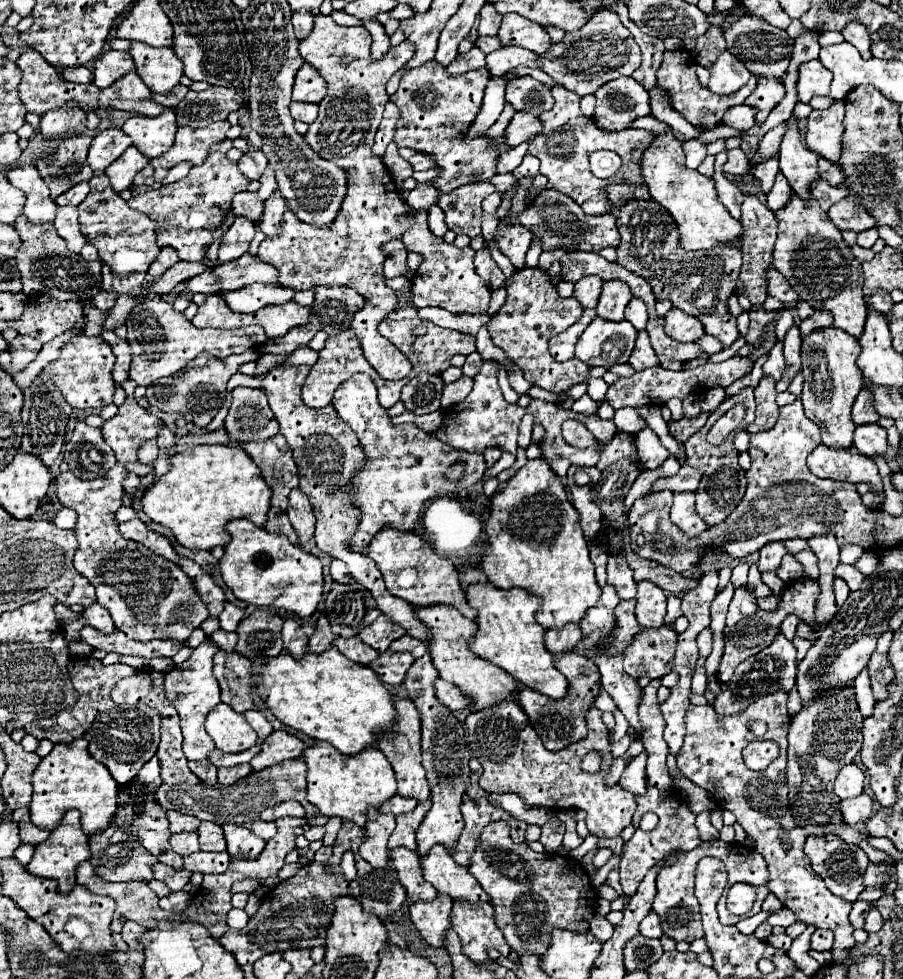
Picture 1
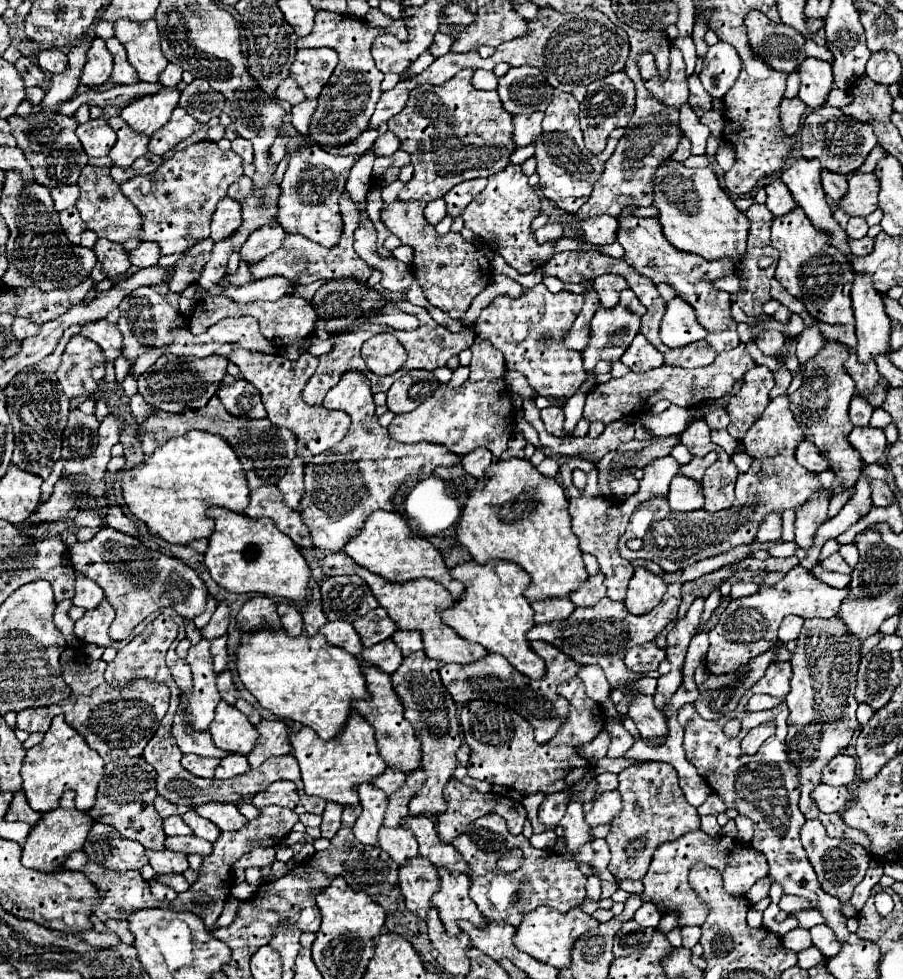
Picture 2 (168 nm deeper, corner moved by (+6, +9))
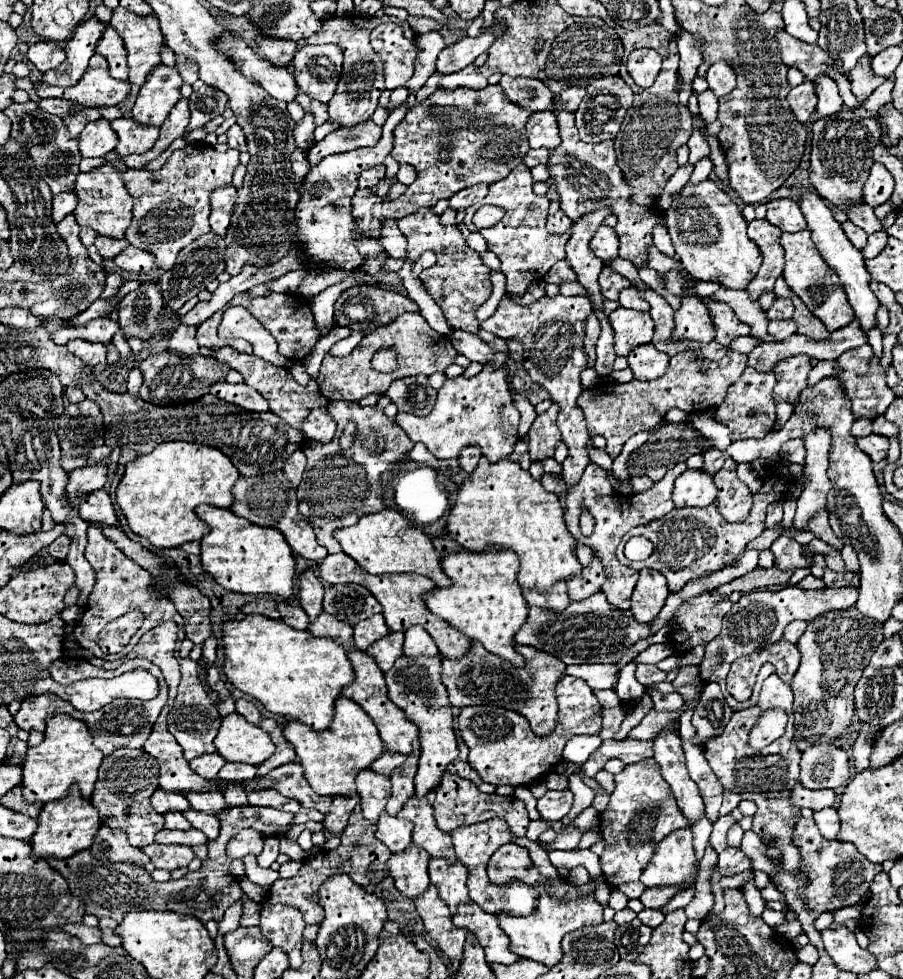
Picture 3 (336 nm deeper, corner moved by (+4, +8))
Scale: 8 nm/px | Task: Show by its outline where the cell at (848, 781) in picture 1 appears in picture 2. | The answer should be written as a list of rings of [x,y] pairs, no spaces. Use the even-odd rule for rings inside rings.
[[[836,755],[822,771],[822,783],[826,785],[850,785],[856,777],[856,761],[850,755]]]

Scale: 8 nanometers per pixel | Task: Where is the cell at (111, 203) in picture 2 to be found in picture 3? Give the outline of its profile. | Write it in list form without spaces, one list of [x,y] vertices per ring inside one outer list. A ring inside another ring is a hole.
[[[106,164],[106,166],[94,168],[92,172],[78,174],[74,192],[80,198],[80,202],[74,210],[76,222],[80,226],[90,224],[90,228],[94,228],[102,236],[110,236],[110,238],[118,238],[118,240],[124,238],[124,232],[126,232],[126,228],[130,226],[130,220],[132,220],[132,200],[130,200],[130,194],[126,192],[126,188],[124,188],[120,168]]]

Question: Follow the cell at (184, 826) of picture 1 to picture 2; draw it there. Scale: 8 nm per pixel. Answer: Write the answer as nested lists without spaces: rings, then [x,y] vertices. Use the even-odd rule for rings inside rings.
[[[160,795],[154,799],[154,807],[156,807],[156,811],[160,813],[160,817],[170,817],[170,815],[180,815],[180,807],[178,805],[174,805],[174,803],[168,803],[166,799],[162,799]]]

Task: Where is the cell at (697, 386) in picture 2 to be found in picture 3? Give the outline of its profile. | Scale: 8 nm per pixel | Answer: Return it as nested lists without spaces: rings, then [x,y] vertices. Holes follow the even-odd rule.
[[[728,350],[726,356],[718,362],[706,362],[694,358],[690,352],[680,352],[670,358],[670,366],[664,376],[648,382],[630,380],[626,384],[614,384],[612,380],[602,380],[594,388],[584,390],[578,398],[578,406],[584,412],[590,436],[602,434],[606,438],[606,452],[616,458],[624,446],[624,442],[646,428],[654,428],[658,422],[664,420],[668,408],[676,406],[688,414],[704,412],[722,404],[726,392],[734,380],[740,378],[744,368],[748,366],[748,356]]]

